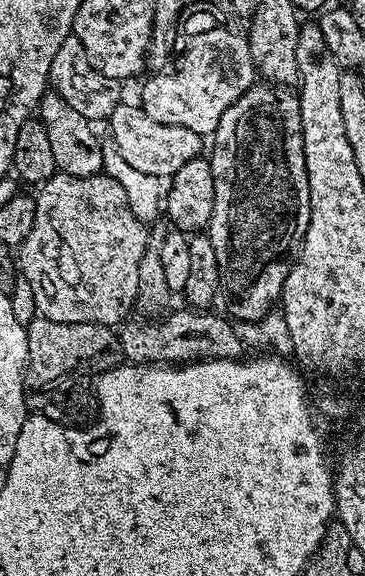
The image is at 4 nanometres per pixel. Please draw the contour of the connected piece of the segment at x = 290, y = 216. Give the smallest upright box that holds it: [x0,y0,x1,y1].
[208,83,310,323]

